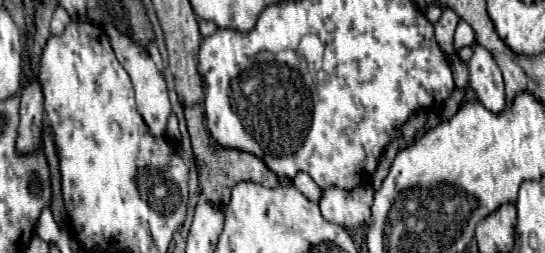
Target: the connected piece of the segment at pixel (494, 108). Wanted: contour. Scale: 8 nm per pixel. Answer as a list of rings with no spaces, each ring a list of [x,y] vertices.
[[[474,44],[474,56],[468,62],[468,68],[470,68],[470,86],[478,94],[478,100],[484,104],[484,108],[494,114],[504,112],[506,108],[504,82],[492,54],[488,54],[488,50],[484,50],[482,46]]]

